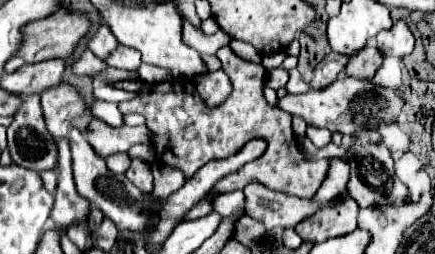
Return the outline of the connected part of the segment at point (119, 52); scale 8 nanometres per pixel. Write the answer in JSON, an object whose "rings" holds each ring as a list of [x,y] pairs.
{"rings":[[[119,46],[113,56],[107,58],[107,64],[113,68],[123,68],[123,70],[137,70],[141,66],[141,56],[139,50],[129,48],[129,46]]]}

